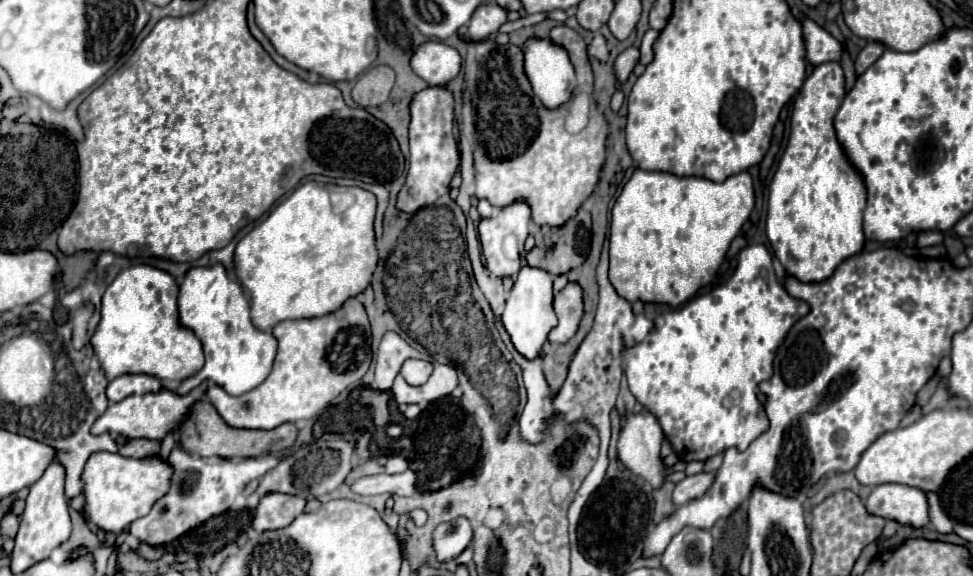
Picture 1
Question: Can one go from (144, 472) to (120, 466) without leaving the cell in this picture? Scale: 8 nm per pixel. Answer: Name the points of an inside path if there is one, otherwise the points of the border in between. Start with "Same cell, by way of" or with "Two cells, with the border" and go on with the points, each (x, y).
Same cell, by way of (132, 468)

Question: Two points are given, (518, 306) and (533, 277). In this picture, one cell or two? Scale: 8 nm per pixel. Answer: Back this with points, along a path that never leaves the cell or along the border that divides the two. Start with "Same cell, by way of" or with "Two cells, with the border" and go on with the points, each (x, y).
Same cell, by way of (521, 291)

